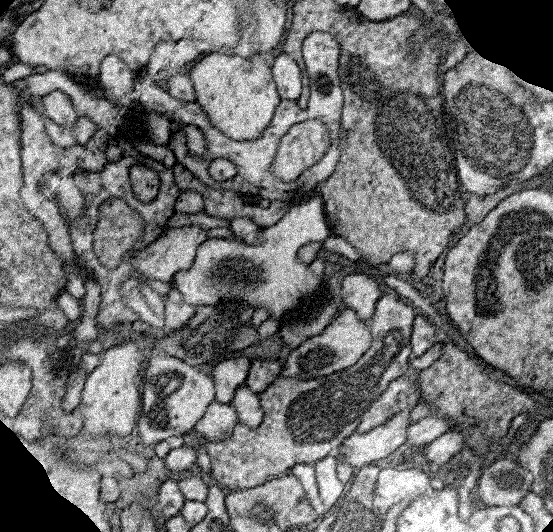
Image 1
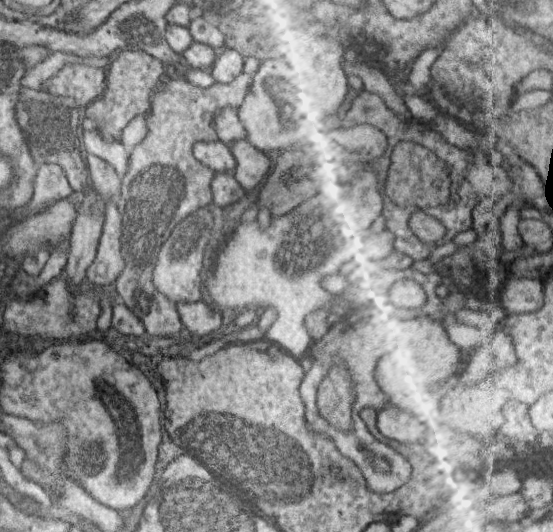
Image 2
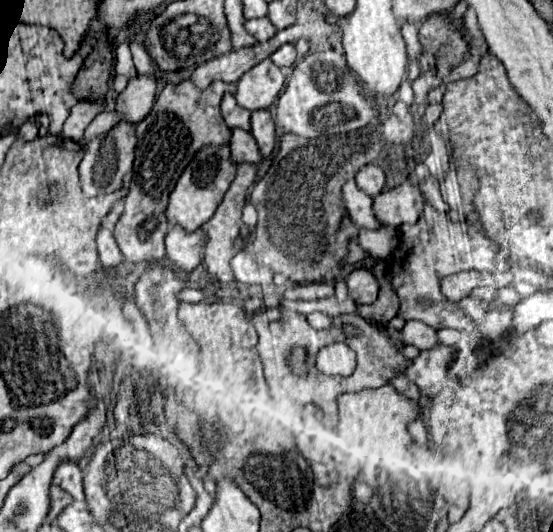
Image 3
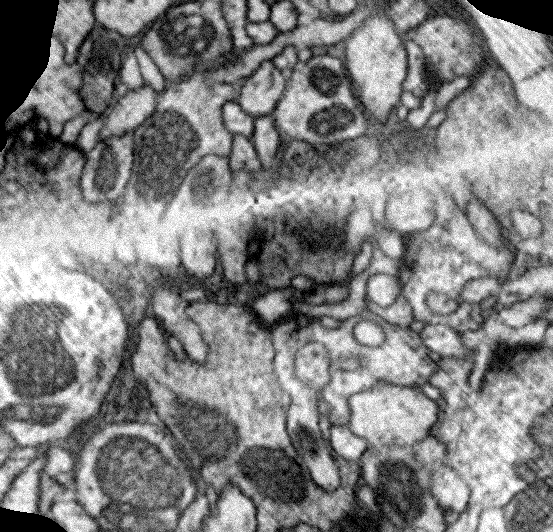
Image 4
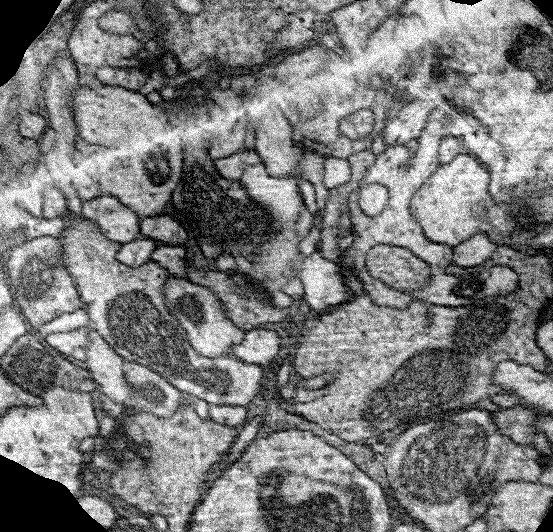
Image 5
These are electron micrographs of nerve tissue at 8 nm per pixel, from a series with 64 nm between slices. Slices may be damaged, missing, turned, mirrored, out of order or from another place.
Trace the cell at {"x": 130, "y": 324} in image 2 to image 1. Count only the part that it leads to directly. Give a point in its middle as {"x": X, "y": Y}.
{"x": 423, "y": 336}

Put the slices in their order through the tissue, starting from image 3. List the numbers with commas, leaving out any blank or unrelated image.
3, 4, 5, 1, 2

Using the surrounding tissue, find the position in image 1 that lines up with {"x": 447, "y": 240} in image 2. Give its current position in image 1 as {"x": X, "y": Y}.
{"x": 135, "y": 163}

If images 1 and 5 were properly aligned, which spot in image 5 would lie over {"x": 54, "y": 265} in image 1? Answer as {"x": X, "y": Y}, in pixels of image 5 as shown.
{"x": 246, "y": 48}

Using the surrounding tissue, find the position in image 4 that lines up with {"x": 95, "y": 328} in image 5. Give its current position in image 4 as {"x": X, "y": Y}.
{"x": 155, "y": 103}

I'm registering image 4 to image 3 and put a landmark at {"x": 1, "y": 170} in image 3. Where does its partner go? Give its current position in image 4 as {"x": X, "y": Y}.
{"x": 1, "y": 172}

